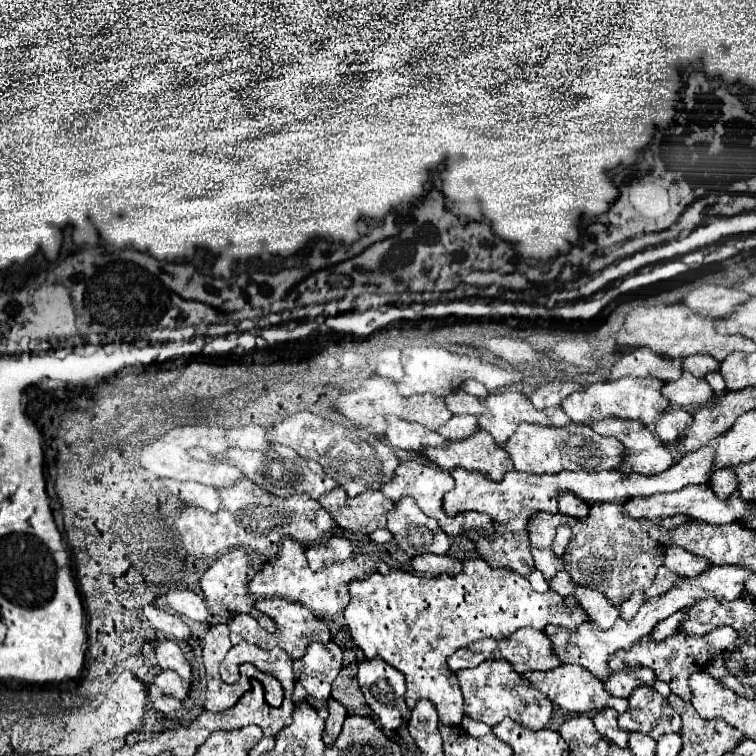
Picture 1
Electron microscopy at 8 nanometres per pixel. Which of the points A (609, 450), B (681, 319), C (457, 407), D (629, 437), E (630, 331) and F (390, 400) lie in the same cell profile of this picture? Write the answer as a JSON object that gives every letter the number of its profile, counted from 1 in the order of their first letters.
{"A":1,"B":2,"C":3,"D":4,"E":2,"F":5}

